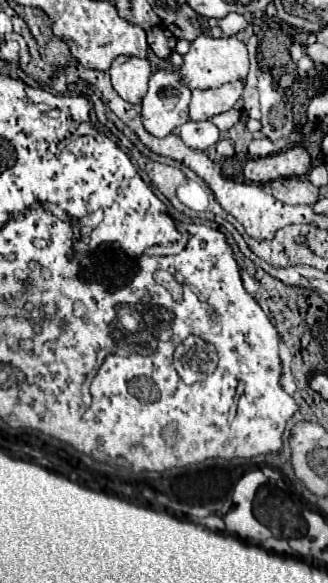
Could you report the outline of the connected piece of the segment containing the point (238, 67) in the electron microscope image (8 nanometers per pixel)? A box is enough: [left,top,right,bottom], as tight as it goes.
[180,35,248,89]

